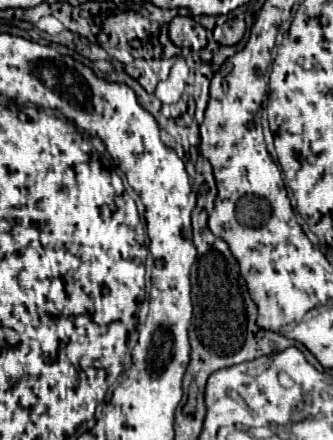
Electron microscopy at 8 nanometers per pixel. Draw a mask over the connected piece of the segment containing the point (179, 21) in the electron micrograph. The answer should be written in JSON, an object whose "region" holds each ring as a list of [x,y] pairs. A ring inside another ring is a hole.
{"region":[[[174,17],[170,21],[170,39],[174,45],[192,51],[206,47],[206,31],[192,17]]]}

